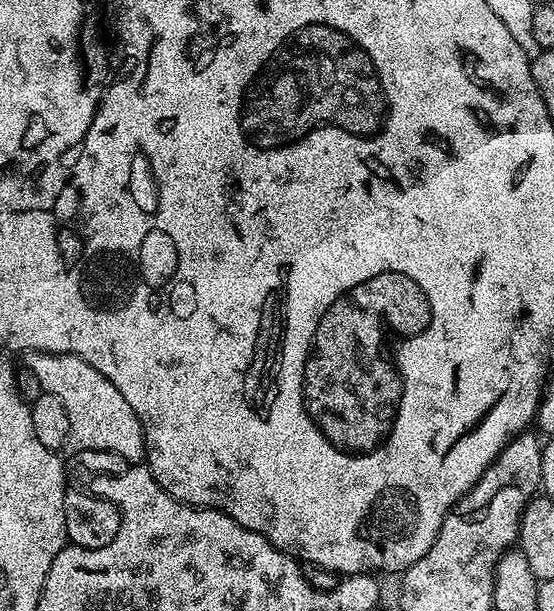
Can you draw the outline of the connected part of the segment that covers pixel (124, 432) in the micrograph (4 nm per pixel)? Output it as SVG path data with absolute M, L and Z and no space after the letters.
M26 351L24 367L35 374L42 392L57 396L69 417L68 447L75 452L99 450L117 453L128 462L144 457L145 435L131 404L109 378L74 354Z

